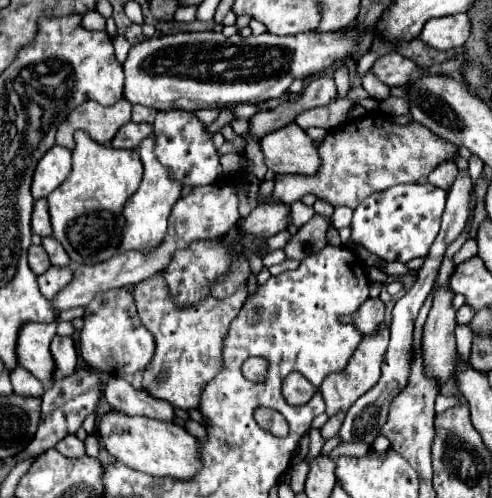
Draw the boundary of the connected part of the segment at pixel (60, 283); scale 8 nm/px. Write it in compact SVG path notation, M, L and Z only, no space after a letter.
M51 266L47 272L37 276L41 294L51 302L71 282L71 276L73 276L73 270L69 266L65 266L65 268Z

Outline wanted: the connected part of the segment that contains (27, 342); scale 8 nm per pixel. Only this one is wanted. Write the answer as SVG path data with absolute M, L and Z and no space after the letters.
M29 322L21 328L19 332L19 342L17 342L17 358L19 366L29 370L31 374L37 376L39 382L49 386L51 372L55 372L55 362L51 360L49 352L49 342L55 336L55 324L37 324Z

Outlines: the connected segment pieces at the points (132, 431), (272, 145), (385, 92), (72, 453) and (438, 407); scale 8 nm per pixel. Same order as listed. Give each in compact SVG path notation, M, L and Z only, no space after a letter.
M109 412L99 420L99 434L111 456L115 456L121 464L149 476L193 480L201 468L201 444L181 424L159 422L145 416L129 416L123 412Z
M293 122L263 136L261 150L267 168L275 174L313 176L321 164L315 142Z
M371 70L363 78L363 88L369 92L371 98L377 98L377 100L385 100L389 96L389 88L383 82L375 80L375 76L371 76Z
M75 434L63 438L55 448L57 448L63 456L67 456L67 458L79 458L79 456L85 456L85 444L83 444Z
M439 394L435 401L435 413L440 414L445 410L458 405L458 400L454 396L444 396Z

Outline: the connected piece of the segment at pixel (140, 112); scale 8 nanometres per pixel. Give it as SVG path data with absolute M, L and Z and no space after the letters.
M133 106L133 122L153 122L153 118L155 118L155 114L157 114L157 110L153 110L153 108L145 108L145 106Z

